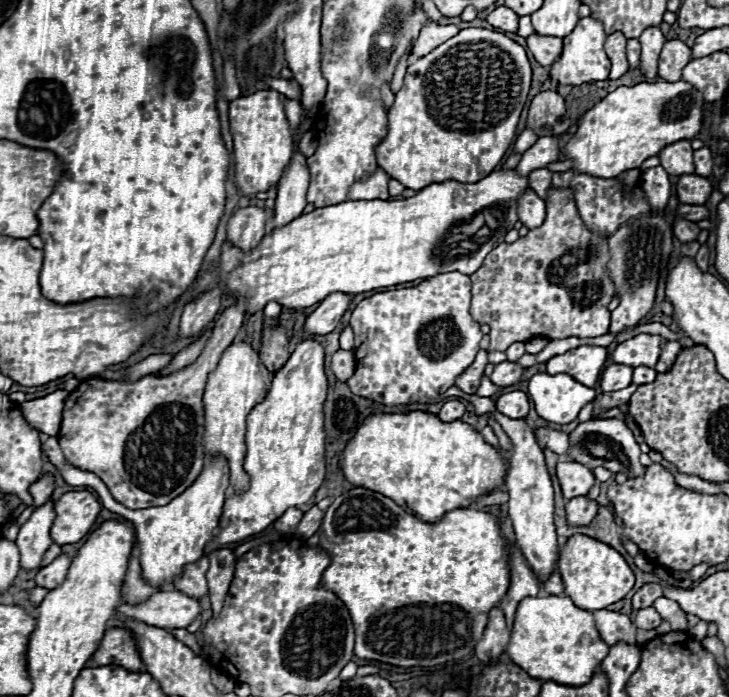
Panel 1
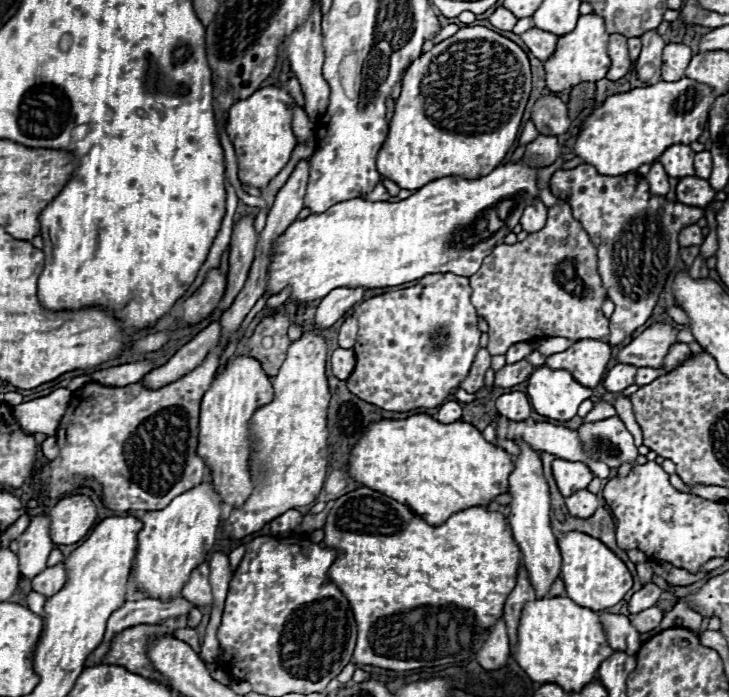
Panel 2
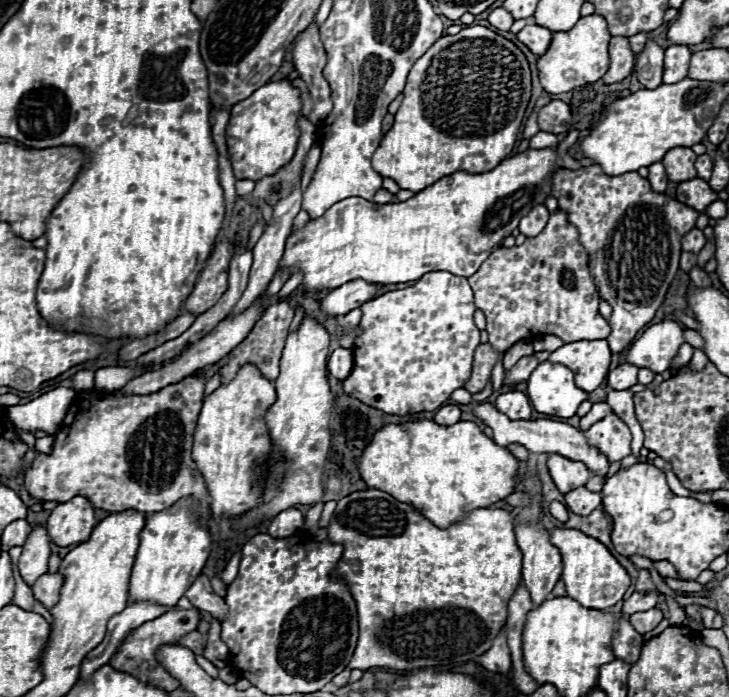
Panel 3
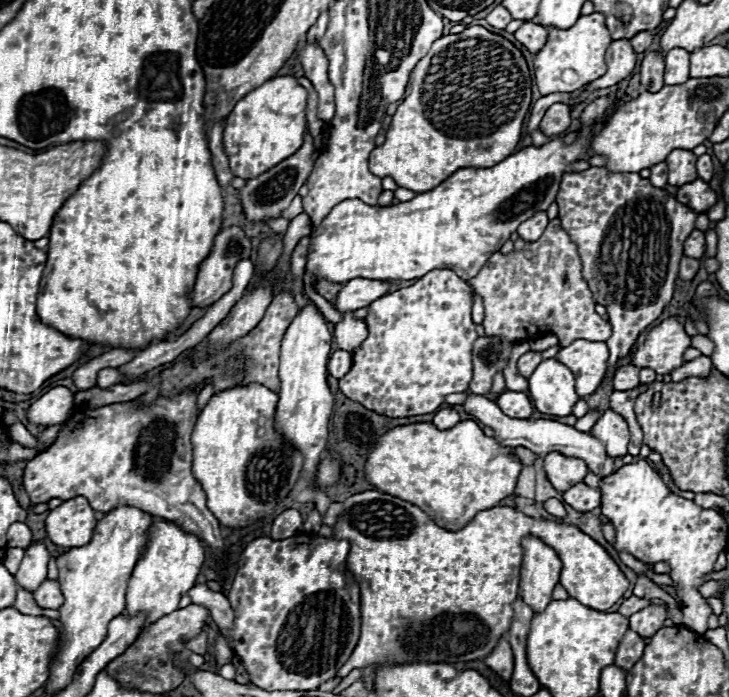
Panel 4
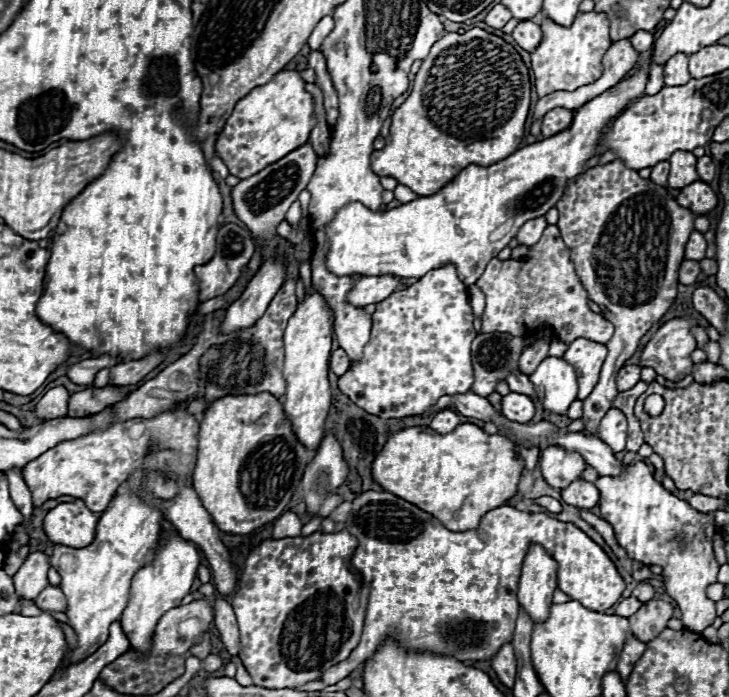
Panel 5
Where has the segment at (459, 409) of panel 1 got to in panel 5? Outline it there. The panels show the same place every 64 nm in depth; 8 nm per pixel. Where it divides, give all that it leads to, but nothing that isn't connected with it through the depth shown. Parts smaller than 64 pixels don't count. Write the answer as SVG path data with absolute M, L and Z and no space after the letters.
M442 410L438 412L432 422L430 422L430 428L438 434L446 434L446 432L452 432L456 426L460 424L460 416L452 410Z

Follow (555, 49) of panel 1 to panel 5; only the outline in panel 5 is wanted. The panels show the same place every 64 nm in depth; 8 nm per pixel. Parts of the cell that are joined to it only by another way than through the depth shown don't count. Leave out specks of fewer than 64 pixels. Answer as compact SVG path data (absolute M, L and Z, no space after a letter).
M524 20L524 22L520 22L520 24L514 28L512 38L516 40L516 44L518 44L520 48L532 52L532 50L540 44L540 40L542 40L542 30L540 30L540 26L538 26L536 22Z

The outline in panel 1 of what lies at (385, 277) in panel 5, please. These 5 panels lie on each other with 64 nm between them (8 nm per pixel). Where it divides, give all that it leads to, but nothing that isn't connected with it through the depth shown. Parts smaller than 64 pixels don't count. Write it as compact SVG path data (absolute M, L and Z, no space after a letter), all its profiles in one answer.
M332 292L330 296L326 296L326 300L320 302L320 306L308 316L304 330L308 336L326 336L328 332L332 332L336 328L336 324L340 322L342 314L348 310L352 302L350 294L344 292Z

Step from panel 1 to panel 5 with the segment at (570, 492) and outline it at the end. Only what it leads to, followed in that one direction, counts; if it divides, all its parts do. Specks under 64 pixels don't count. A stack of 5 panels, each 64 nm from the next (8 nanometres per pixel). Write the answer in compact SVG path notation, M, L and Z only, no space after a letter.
M550 446L540 456L540 468L542 468L544 480L552 488L562 490L570 482L574 482L576 478L582 476L586 462L582 460L582 456L578 456L578 452L568 452L564 448Z

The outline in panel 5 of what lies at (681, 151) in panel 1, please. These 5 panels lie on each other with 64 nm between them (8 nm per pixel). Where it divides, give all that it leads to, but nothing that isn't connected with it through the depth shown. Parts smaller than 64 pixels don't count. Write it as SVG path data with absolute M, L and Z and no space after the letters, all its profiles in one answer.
M674 152L670 156L670 178L668 186L670 188L684 188L686 184L692 184L698 180L696 174L696 156L692 152Z

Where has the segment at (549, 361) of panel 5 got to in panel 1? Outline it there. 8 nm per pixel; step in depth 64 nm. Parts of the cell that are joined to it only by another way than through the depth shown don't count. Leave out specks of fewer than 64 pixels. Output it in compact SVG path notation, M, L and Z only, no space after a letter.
M538 372L530 378L528 394L540 418L556 424L572 422L580 408L596 398L596 390L576 382L570 374Z

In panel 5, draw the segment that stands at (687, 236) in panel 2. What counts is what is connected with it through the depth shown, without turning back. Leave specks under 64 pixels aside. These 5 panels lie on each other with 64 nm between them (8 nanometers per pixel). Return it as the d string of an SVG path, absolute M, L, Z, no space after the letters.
M692 232L686 244L686 260L702 260L706 254L706 240L700 232Z

